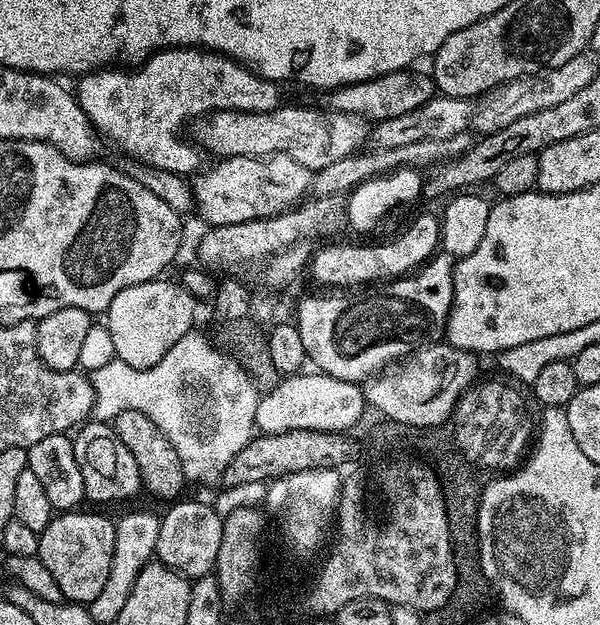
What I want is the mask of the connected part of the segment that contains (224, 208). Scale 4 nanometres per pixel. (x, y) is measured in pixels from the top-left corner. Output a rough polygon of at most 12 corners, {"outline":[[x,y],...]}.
{"outline":[[289,154],[216,159],[193,180],[211,226],[279,216],[311,192]]}

